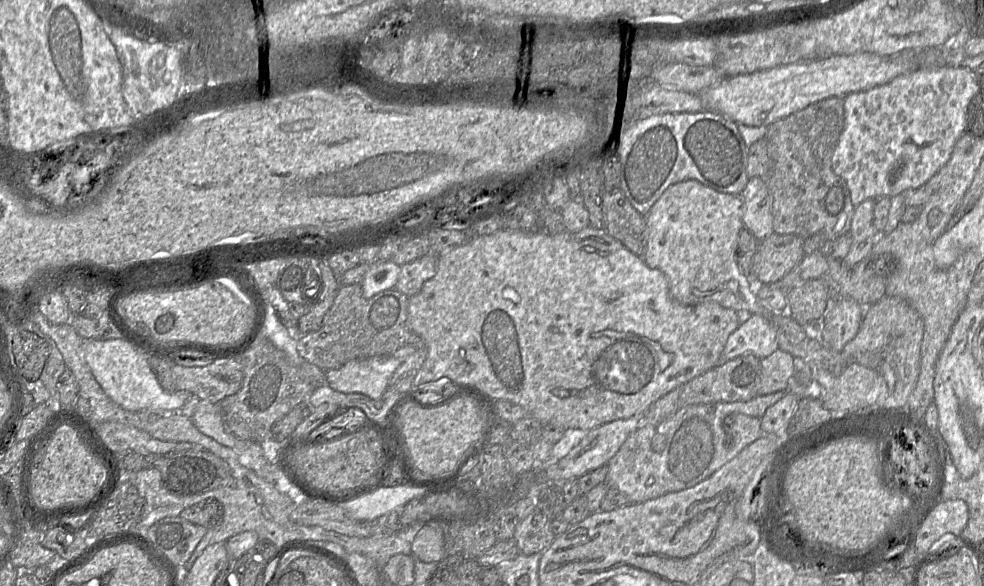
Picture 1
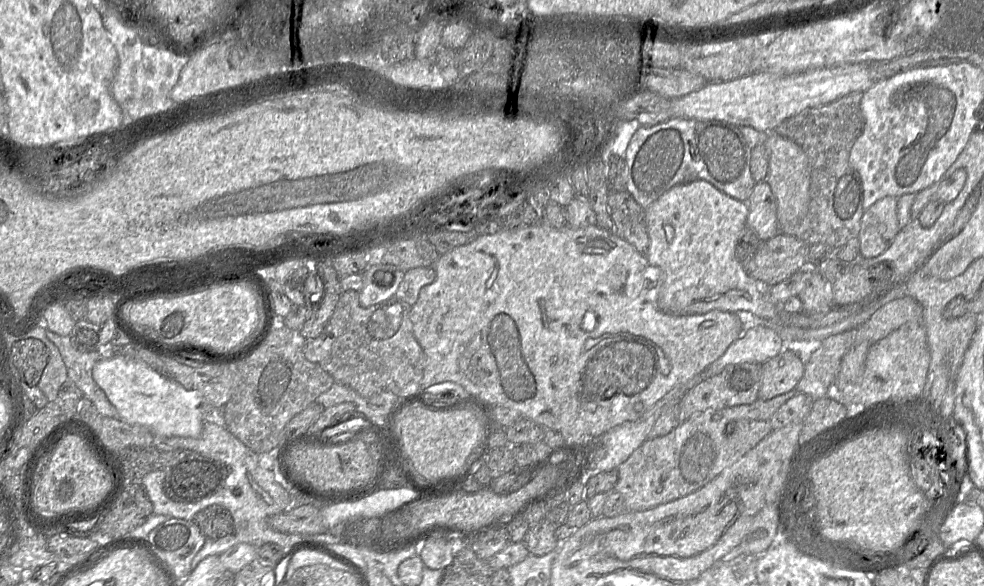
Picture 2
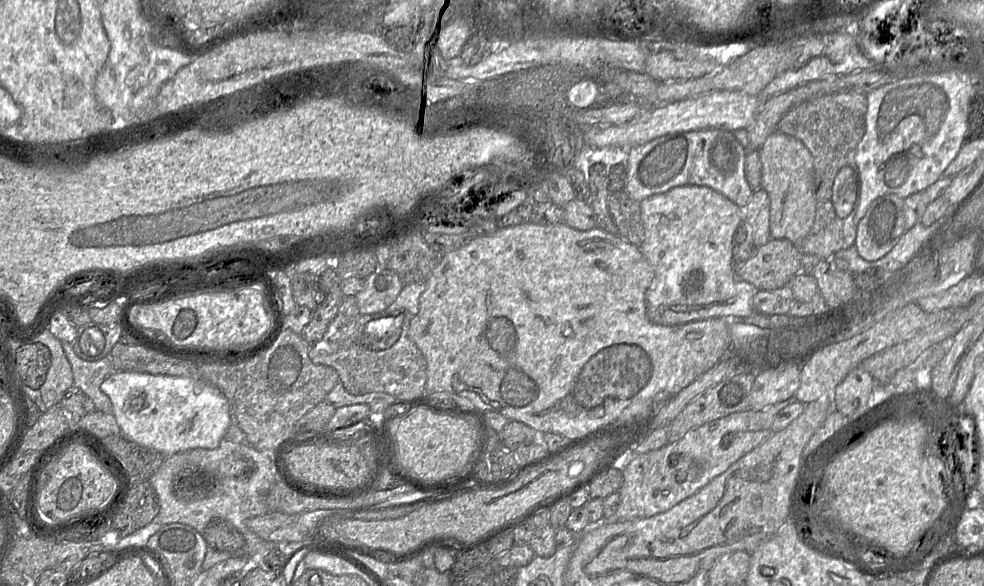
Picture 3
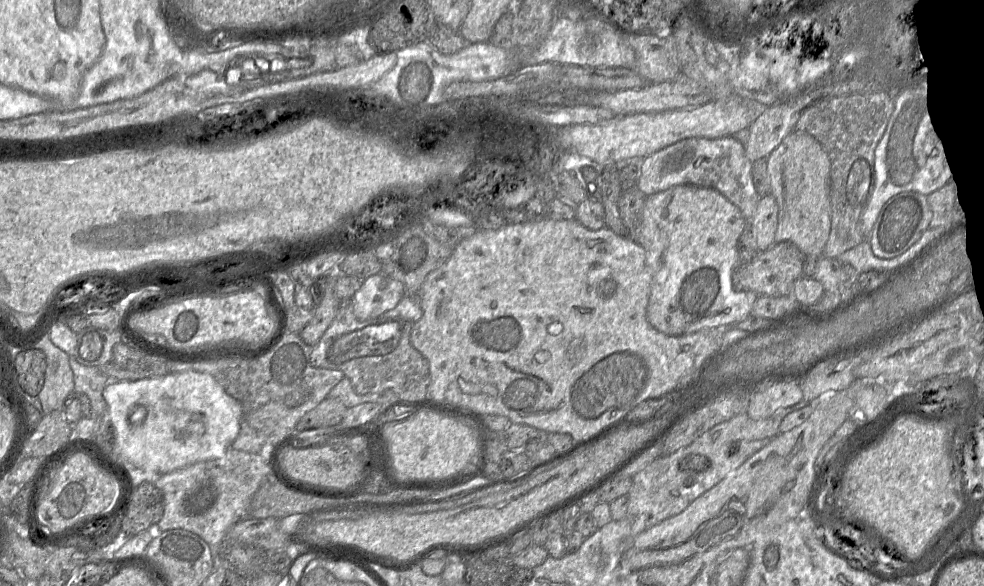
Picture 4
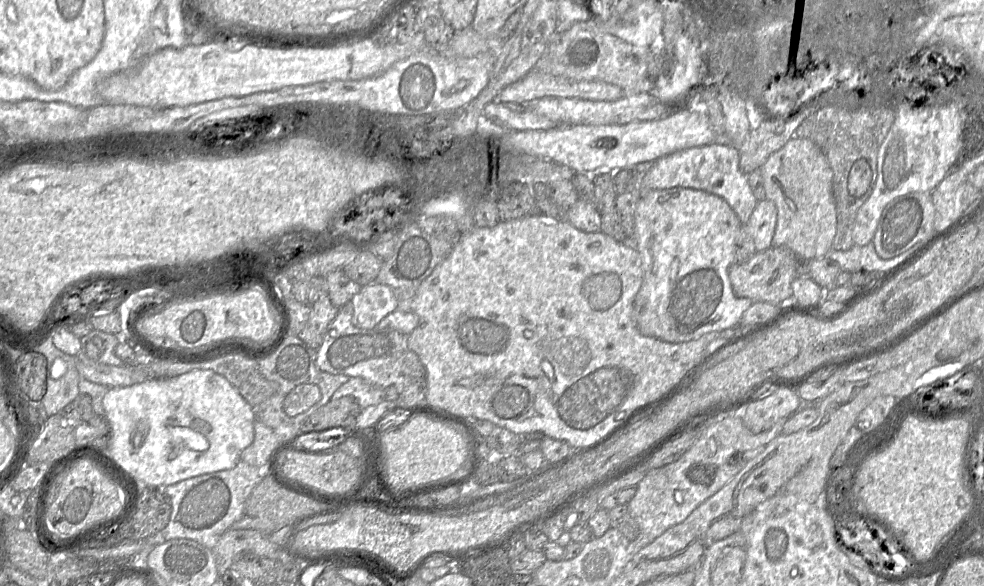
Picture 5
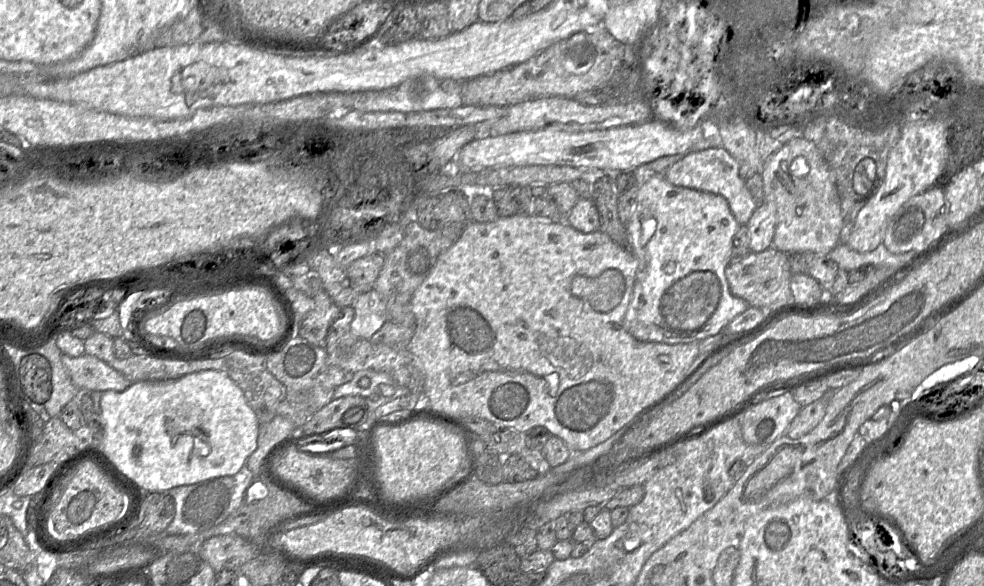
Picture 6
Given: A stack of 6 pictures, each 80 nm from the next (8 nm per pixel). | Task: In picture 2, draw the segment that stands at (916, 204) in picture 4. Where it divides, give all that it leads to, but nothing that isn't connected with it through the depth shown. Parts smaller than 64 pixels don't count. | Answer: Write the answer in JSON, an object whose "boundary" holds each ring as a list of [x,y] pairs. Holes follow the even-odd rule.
{"boundary":[[[897,197],[876,201],[862,215],[858,232],[858,251],[866,259],[883,253],[899,232]]]}

